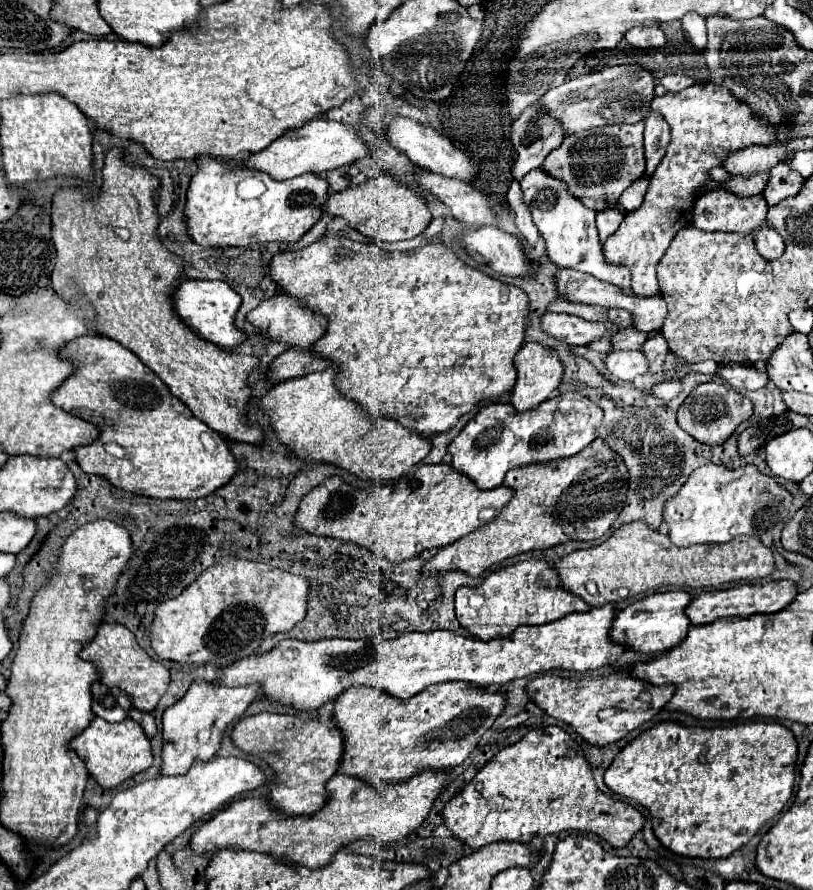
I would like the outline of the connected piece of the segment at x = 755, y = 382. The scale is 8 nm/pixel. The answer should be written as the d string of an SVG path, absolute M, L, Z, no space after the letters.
M721 366L717 374L735 390L759 390L767 380L767 374L757 372L755 366Z

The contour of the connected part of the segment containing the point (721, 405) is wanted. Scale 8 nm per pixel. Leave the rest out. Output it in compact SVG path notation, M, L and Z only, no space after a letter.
M699 384L687 398L685 402L679 406L677 410L677 424L691 434L695 440L699 440L701 444L709 444L709 446L717 446L729 440L729 436L737 430L737 426L745 420L749 420L753 416L753 402L745 396L741 396L739 392L731 390L731 388L709 388L709 384Z

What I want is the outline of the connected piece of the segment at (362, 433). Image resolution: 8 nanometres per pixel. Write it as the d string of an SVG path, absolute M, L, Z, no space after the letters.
M327 368L323 372L313 372L307 376L299 376L293 380L285 380L277 384L267 396L261 400L261 408L265 414L271 416L271 424L283 444L295 450L295 456L311 460L311 462L331 462L349 470L359 478L379 478L379 480L393 480L407 474L415 464L419 464L431 452L431 438L423 438L413 428L401 426L395 418L379 418L371 420L367 410L363 410L357 402L341 392L335 386L337 370Z

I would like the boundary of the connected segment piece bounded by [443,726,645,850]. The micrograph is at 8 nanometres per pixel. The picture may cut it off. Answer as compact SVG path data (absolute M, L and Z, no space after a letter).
M545 726L527 732L519 742L503 748L493 760L489 760L475 778L457 792L443 810L445 826L467 846L479 850L491 842L531 842L533 836L545 838L563 830L585 830L601 836L613 848L623 848L631 838L641 832L645 816L623 800L613 800L603 794L593 780L589 762L583 756L583 748L559 726Z

